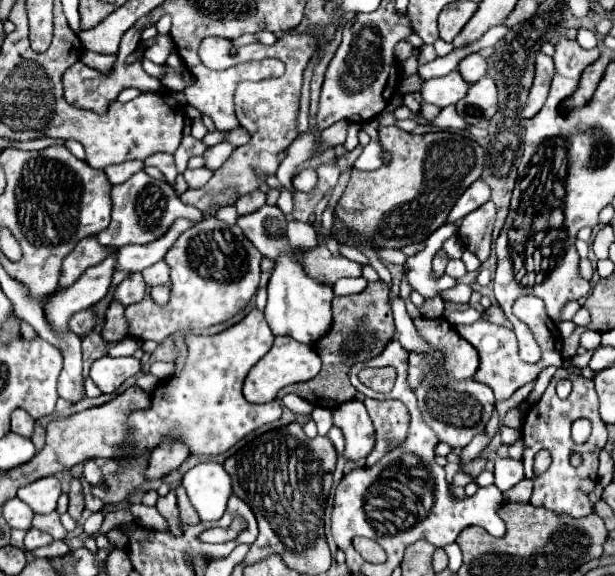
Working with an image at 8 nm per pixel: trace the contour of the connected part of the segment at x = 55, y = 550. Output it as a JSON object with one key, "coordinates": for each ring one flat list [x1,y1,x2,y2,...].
{"coordinates":[[53,541,53,545,49,547,43,547,43,549,37,549,37,551,33,551,37,557,59,557,59,555,65,555,65,553,69,553,69,547,67,547,67,543,65,541]]}

